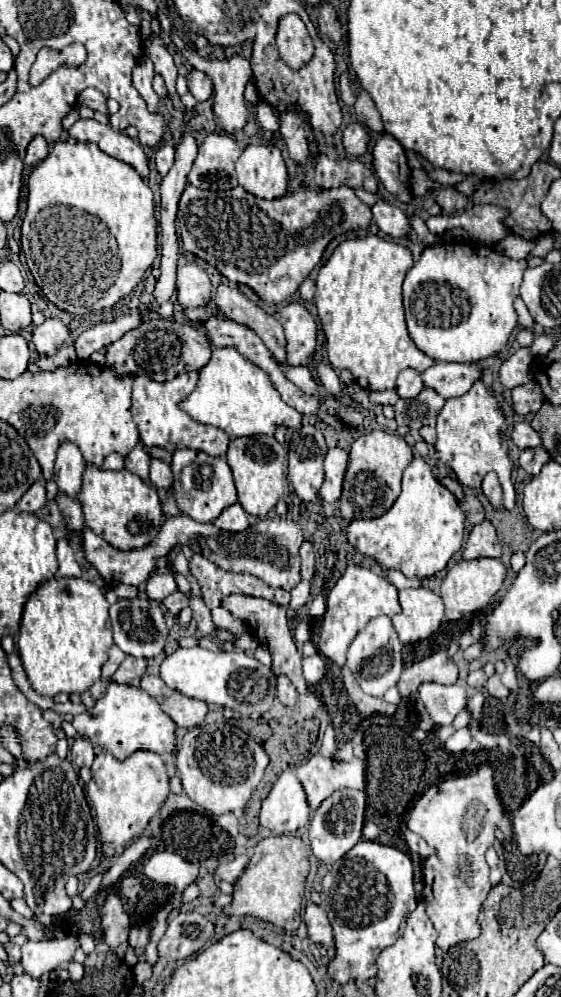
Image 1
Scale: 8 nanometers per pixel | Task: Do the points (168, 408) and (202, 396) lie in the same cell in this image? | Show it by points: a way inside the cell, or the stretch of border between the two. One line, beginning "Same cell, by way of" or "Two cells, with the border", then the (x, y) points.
Two cells, with the border (199, 371), (196, 389), (180, 404), (180, 408), (187, 412), (196, 422), (224, 430), (231, 439)

